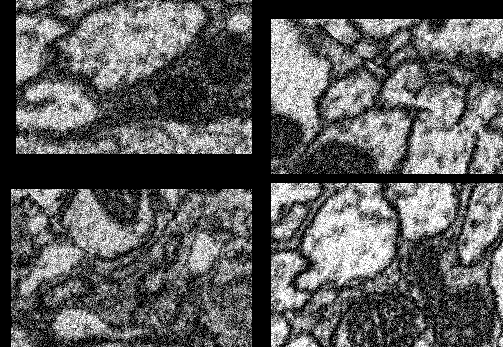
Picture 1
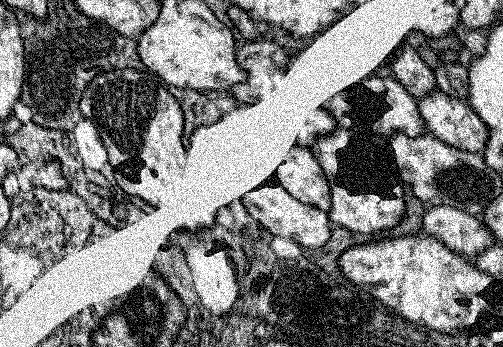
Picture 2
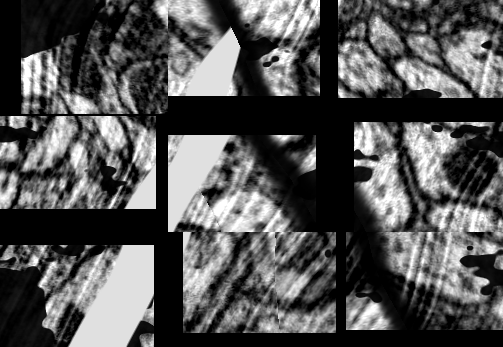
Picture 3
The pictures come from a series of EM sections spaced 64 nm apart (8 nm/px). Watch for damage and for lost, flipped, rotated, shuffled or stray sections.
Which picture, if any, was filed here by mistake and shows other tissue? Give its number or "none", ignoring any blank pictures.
none

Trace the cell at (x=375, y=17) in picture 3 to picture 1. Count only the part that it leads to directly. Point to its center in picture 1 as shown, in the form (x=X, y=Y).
(x=406, y=80)

